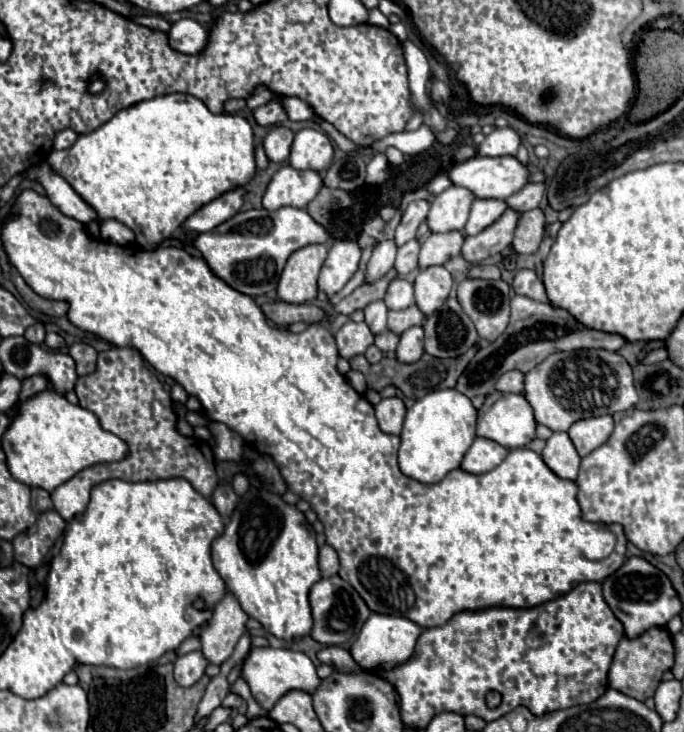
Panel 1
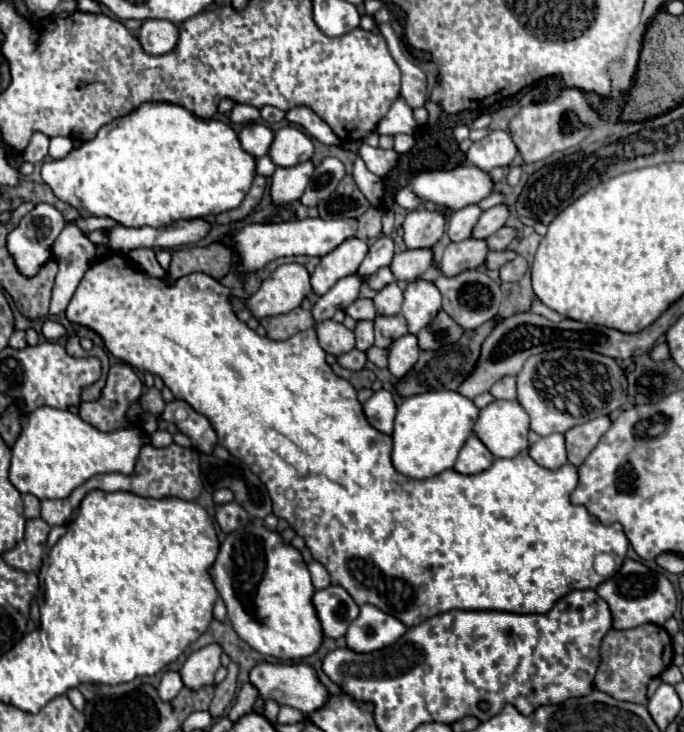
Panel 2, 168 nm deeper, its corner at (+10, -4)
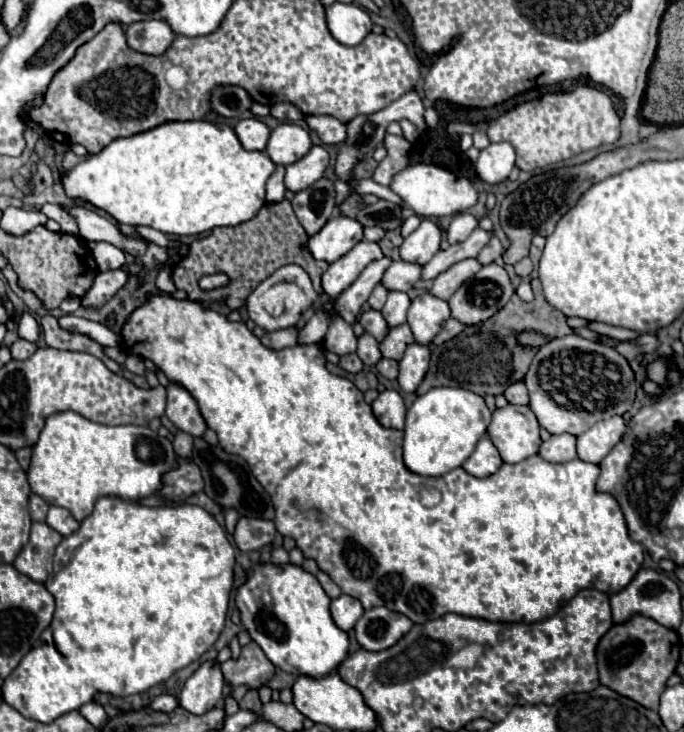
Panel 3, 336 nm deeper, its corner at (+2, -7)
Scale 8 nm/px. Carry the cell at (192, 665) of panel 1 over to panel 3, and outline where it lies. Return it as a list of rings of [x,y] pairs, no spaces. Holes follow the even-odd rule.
[[[161,694],[155,700],[151,700],[149,706],[153,710],[157,710],[157,712],[173,712],[179,706],[179,700],[175,696],[171,696],[171,694]]]

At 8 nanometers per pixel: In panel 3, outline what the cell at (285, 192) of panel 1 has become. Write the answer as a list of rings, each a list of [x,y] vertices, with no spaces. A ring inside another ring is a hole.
[[[313,146],[303,158],[285,168],[285,186],[291,192],[301,192],[317,182],[329,164],[329,154],[323,146]]]

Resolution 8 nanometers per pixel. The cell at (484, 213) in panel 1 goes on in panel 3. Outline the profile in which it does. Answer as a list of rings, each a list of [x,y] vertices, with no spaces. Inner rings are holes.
[[[455,214],[449,228],[447,228],[447,242],[449,244],[457,244],[463,242],[475,228],[477,228],[477,220],[471,214]]]

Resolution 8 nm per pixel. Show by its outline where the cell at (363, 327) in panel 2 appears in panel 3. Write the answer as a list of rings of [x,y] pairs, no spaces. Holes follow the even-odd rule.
[[[363,334],[359,338],[357,344],[357,356],[363,360],[365,366],[375,366],[381,360],[381,352],[379,352],[379,342],[371,336],[371,334]]]

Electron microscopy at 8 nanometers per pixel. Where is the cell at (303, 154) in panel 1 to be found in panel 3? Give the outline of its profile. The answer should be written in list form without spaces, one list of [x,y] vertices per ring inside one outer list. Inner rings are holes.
[[[285,122],[285,124],[279,124],[277,128],[271,130],[269,142],[265,146],[265,154],[275,164],[289,166],[289,164],[297,162],[299,158],[303,158],[311,146],[313,144],[311,144],[307,130],[303,130],[297,124]]]

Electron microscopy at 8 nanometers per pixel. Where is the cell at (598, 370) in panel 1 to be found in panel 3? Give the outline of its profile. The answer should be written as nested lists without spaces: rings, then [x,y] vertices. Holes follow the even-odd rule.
[[[563,336],[541,346],[529,366],[525,386],[531,398],[529,408],[535,412],[539,424],[551,434],[557,434],[541,444],[539,454],[547,462],[577,458],[575,436],[599,420],[625,414],[635,402],[635,376],[629,362],[615,348],[581,336]]]

